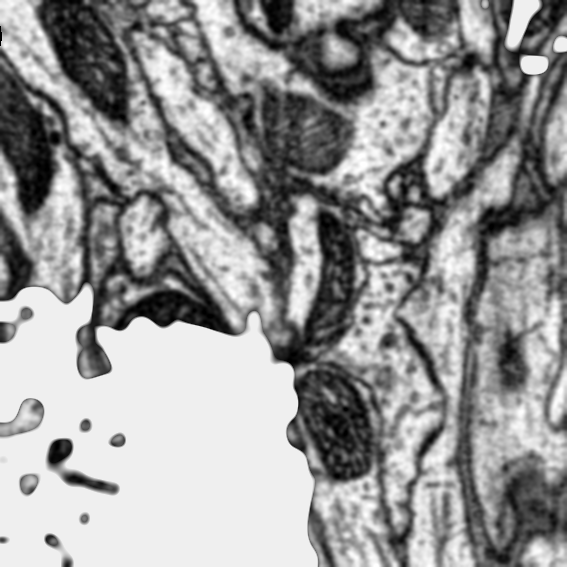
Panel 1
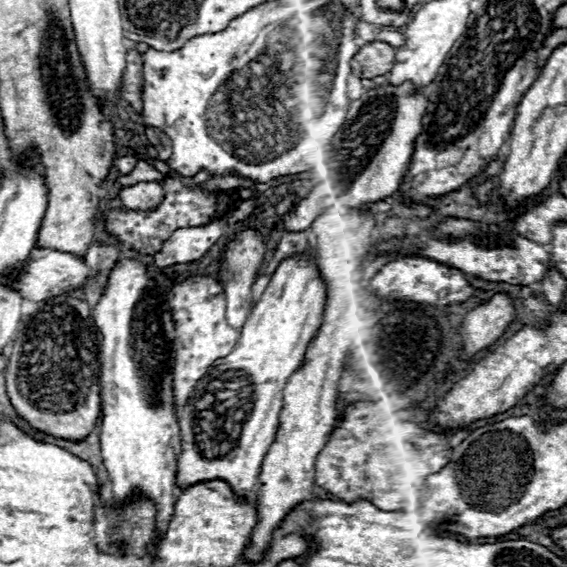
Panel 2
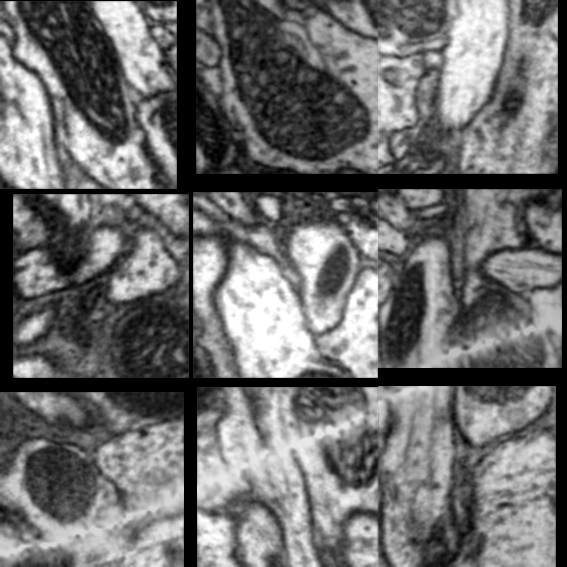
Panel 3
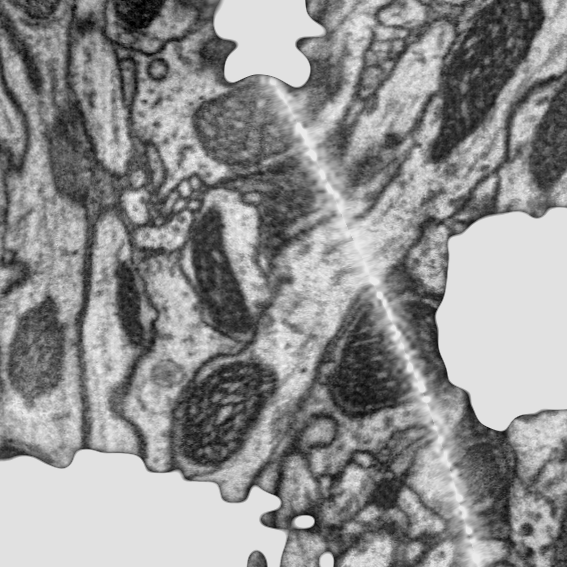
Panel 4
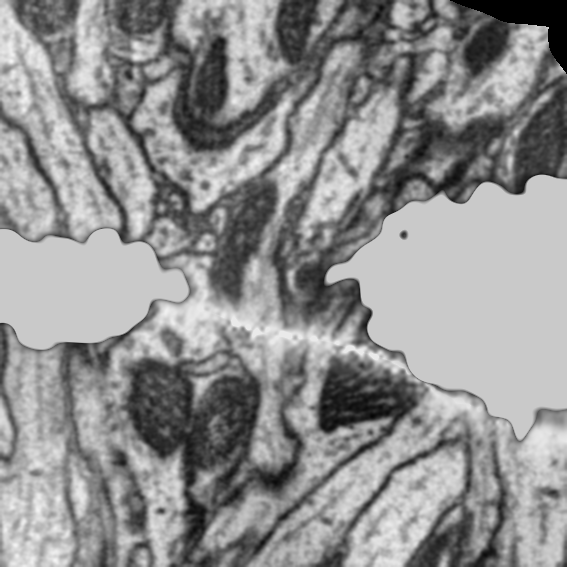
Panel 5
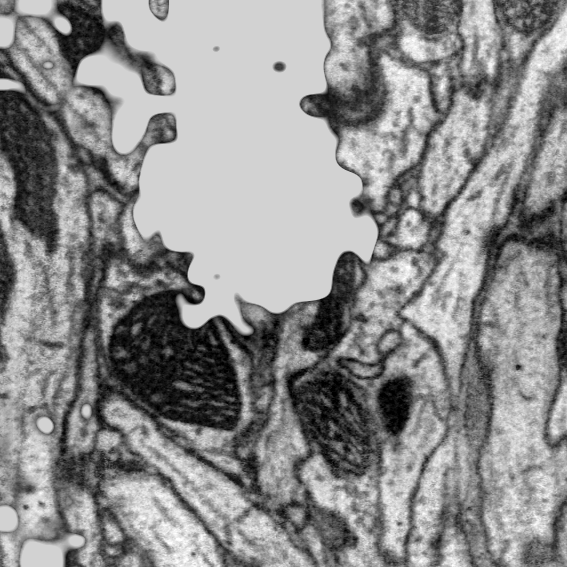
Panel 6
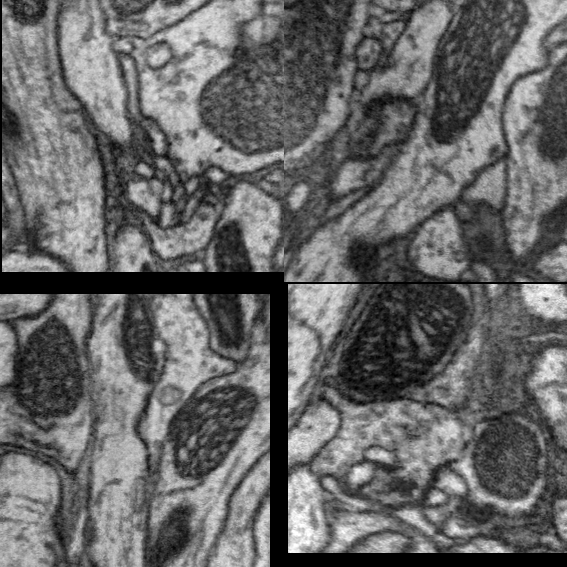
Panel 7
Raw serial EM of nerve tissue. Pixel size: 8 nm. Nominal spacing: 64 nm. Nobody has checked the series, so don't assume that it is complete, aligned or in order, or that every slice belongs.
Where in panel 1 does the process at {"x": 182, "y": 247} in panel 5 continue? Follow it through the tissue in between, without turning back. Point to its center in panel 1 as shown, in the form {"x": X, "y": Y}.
{"x": 415, "y": 220}

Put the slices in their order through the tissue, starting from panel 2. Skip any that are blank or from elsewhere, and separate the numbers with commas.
2, 3, 7, 4, 1, 6, 5

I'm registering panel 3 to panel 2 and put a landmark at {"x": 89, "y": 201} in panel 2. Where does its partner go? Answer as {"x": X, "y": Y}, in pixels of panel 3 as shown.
{"x": 476, "y": 202}

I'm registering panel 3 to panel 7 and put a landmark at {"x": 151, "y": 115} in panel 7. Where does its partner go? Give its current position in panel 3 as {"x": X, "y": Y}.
{"x": 404, "y": 128}

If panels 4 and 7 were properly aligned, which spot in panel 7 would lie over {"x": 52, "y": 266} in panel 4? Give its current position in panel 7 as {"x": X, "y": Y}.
{"x": 74, "y": 267}

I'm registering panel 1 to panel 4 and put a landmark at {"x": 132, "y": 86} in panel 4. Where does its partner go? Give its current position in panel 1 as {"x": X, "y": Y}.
{"x": 429, "y": 96}

